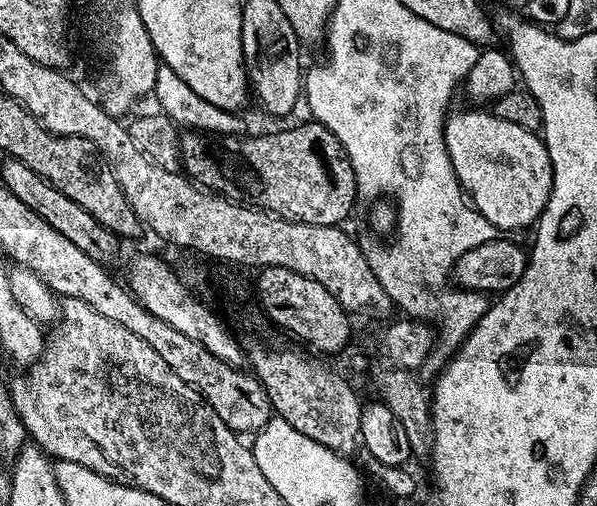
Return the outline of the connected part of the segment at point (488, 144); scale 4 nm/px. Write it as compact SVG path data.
M489 111L486 112L462 112L459 116L451 115L446 121L446 149L450 155L450 162L454 167L454 172L458 175L458 181L462 183L462 191L467 193L475 208L480 214L484 214L484 218L488 218L488 222L492 222L492 226L498 228L499 233L512 234L508 232L518 232L521 228L533 229L541 220L544 210L548 206L550 196L554 192L554 167L552 166L552 158L546 149L546 141L537 132L529 132L520 126L512 126L512 122L504 122L500 118L496 118Z

